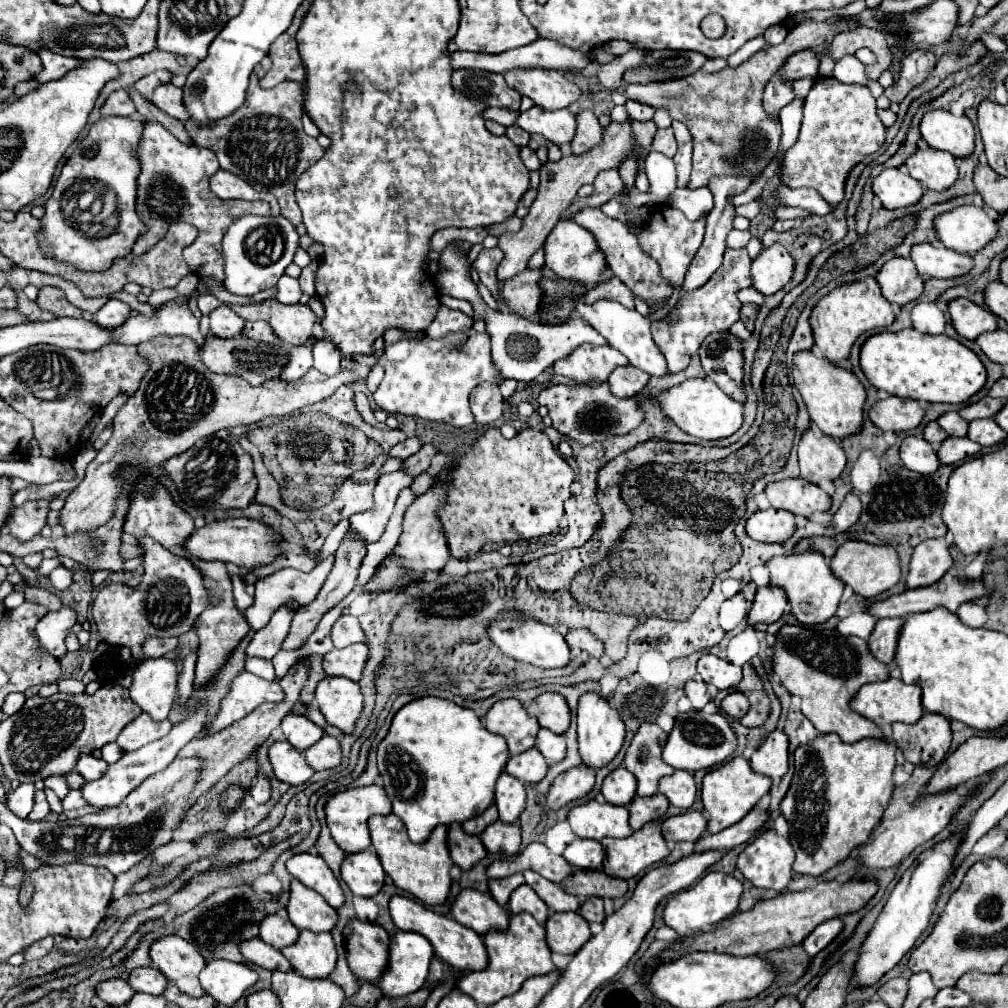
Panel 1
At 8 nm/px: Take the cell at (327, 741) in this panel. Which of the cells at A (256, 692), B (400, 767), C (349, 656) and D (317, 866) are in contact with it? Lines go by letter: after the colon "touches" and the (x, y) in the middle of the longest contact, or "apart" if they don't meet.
A: apart
B: apart
C: apart
D: apart

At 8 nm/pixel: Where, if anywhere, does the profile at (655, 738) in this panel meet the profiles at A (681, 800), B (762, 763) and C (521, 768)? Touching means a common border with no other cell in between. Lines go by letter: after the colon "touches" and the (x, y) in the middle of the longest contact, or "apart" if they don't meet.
A: touches (664, 776)
B: apart
C: apart

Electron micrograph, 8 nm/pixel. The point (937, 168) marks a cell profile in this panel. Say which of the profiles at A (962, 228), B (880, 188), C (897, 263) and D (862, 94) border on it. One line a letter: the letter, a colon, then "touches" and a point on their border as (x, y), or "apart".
A: apart
B: touches (914, 178)
C: apart
D: apart

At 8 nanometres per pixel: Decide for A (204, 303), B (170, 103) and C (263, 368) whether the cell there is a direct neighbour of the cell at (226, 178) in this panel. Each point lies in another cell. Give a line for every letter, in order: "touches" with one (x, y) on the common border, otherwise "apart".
A: apart
B: apart
C: apart

